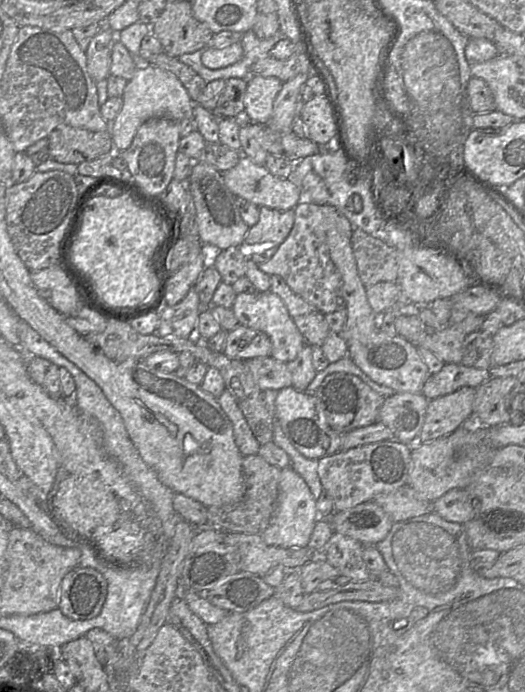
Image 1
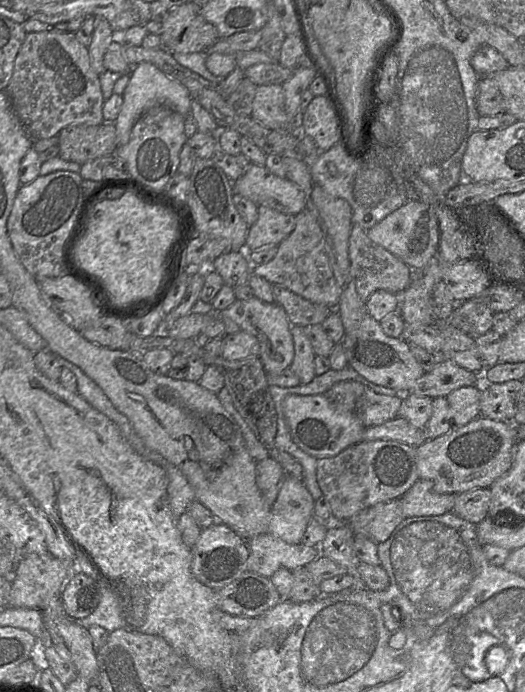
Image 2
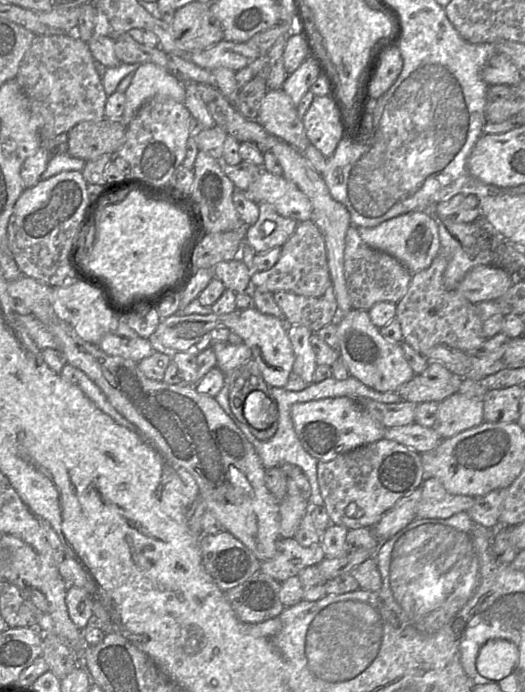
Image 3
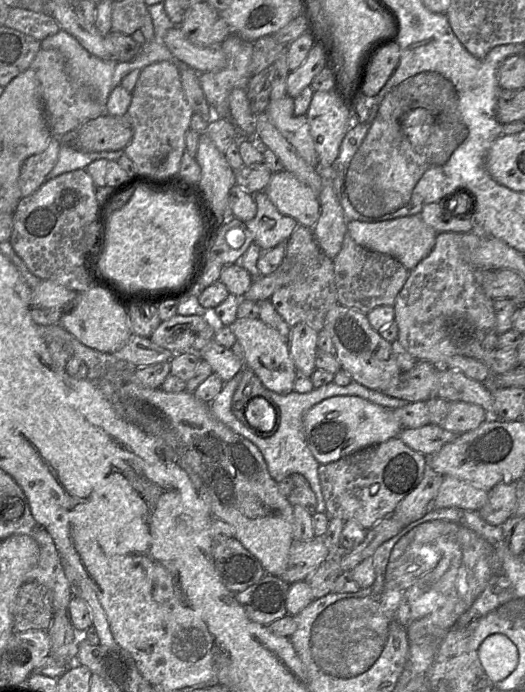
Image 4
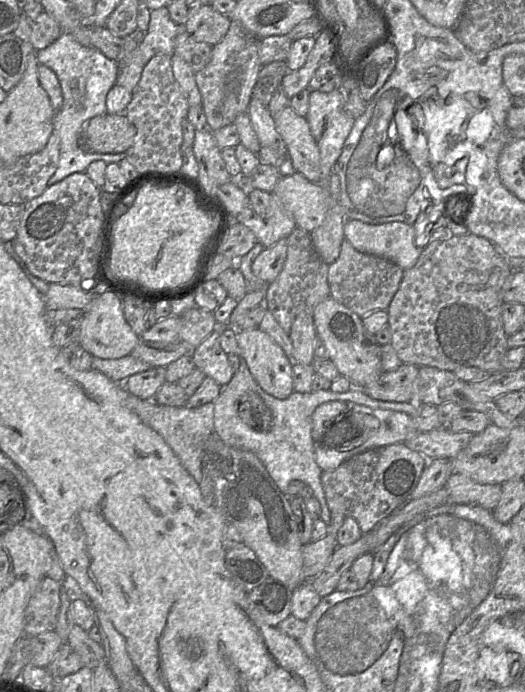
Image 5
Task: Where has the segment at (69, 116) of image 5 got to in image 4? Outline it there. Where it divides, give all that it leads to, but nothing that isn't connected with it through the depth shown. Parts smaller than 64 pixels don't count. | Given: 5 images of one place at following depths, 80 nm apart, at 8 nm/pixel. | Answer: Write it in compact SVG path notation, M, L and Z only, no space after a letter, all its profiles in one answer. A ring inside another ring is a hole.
M60 29L41 41L41 49L54 49L65 58L65 66L72 80L92 88L97 102L106 105L113 90L112 77L116 63L102 60L89 53L72 35ZM60 145L57 163L46 176L46 181L69 171L77 169L86 170L87 166L95 160L106 159L108 161L117 161L123 155L125 155L124 150L85 153L80 151L78 148Z

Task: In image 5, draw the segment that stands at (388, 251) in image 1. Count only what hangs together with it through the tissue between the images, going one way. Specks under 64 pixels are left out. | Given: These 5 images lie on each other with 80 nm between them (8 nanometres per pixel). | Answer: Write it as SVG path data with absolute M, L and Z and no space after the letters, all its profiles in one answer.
M344 238L339 257L329 265L327 278L331 297L364 318L374 311L387 310L399 289L403 275L404 270L395 263L359 252Z

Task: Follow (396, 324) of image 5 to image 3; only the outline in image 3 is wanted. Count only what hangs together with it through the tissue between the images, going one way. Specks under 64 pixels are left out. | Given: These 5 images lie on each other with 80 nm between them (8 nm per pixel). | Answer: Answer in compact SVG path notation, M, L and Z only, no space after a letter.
M440 245L440 251L437 254L437 256L434 258L434 260L431 262L430 266L422 271L416 272L412 275L411 281L409 283L409 287L407 289L407 292L405 295L399 300L398 303L396 303L396 319L399 321L402 331L402 341L407 343L409 346L411 346L414 350L417 352L424 354L428 349L432 348L435 345L438 344L446 344L450 347L459 349L463 352L476 352L478 350L483 349L483 345L486 341L486 338L484 336L483 330L482 330L482 322L481 319L477 313L477 309L475 305L470 302L468 299L466 299L461 293L459 293L457 290L446 290L445 286L443 284L443 274L447 267L448 259L445 255L445 251L442 251L441 245Z

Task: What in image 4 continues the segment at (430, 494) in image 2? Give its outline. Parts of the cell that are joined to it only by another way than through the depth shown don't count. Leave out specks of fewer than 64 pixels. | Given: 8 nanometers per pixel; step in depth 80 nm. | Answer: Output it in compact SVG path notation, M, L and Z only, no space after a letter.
M443 476L439 491L431 509L462 508L479 511L488 501L488 492L452 476Z

